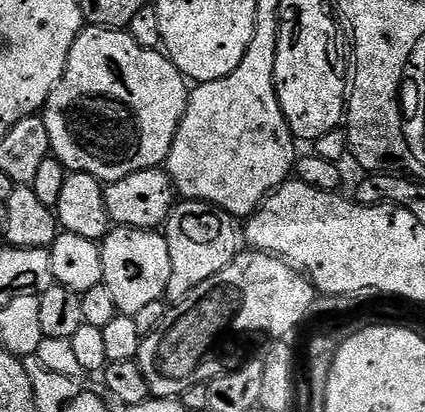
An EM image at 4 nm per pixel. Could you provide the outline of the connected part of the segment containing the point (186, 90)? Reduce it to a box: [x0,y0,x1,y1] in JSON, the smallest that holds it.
[43,25,191,184]

